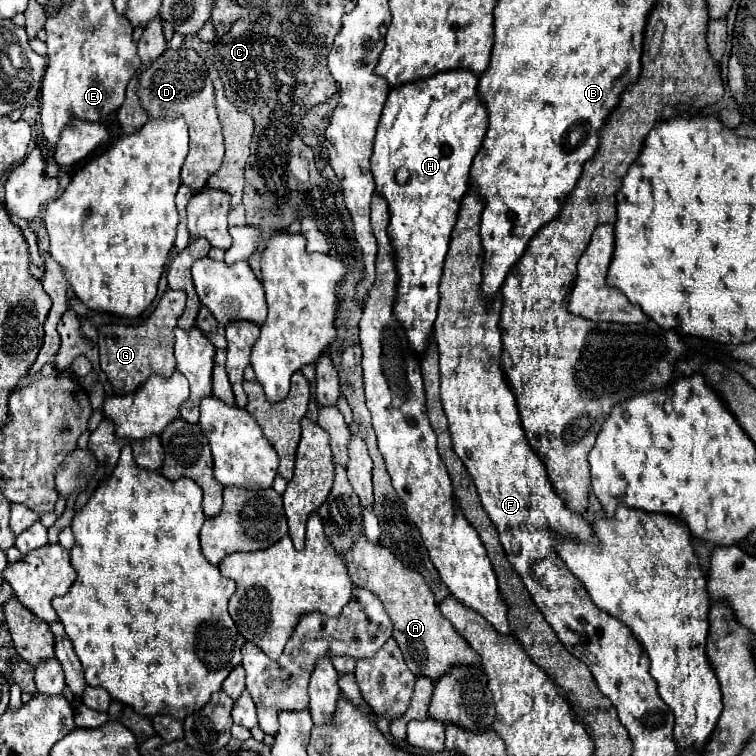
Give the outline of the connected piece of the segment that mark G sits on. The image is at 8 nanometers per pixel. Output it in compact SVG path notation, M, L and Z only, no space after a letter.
M168 290L154 312L140 326L122 326L122 324L106 324L102 326L98 348L100 348L100 368L108 376L114 394L126 396L136 392L152 374L160 374L170 378L176 370L174 362L174 328L178 326L178 318L182 316L186 306L186 294L180 290Z

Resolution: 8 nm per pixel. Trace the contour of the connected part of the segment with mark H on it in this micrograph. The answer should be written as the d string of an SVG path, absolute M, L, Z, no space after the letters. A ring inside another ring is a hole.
M448 70L432 78L396 86L394 90L390 90L378 122L372 154L372 174L376 180L376 192L380 192L388 200L390 208L388 234L396 250L394 260L398 270L398 298L394 304L394 316L404 326L410 346L416 354L422 354L422 350L426 350L428 336L432 334L438 310L438 284L450 244L450 234L460 210L460 202L468 190L472 160L476 156L476 150L480 150L482 146L486 130L488 110L478 98L478 76L470 74L468 70ZM400 166L410 170L410 180L404 186L394 180L394 174Z

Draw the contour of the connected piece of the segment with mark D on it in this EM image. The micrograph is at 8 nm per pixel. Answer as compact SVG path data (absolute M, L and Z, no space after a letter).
M166 50L150 68L146 68L138 78L136 88L140 106L148 118L176 118L182 116L190 130L190 152L182 166L182 184L192 192L200 192L206 186L206 180L218 172L224 158L224 140L222 128L214 104L214 88L208 78L204 60L196 50Z

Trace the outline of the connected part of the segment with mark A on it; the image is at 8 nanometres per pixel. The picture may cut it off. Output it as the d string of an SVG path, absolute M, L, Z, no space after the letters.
M364 536L356 540L356 546L352 546L352 550L344 556L344 562L354 586L370 590L384 604L394 622L394 640L398 642L408 668L416 676L428 676L436 682L450 672L452 666L482 666L480 656L440 614L426 580L418 572L408 570L388 548L380 544L372 546Z

